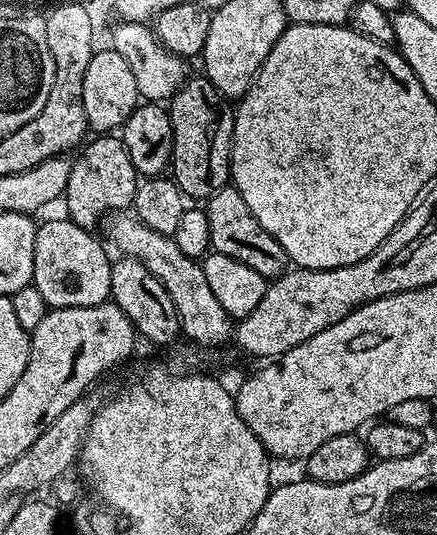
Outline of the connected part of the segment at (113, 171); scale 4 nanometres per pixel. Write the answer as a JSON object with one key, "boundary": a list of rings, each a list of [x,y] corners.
{"boundary":[[[100,133],[92,138],[79,148],[80,156],[72,159],[70,181],[62,196],[62,203],[68,206],[67,218],[87,229],[95,228],[99,219],[107,220],[113,213],[131,208],[138,182],[134,161],[130,161],[130,153],[126,153],[126,145],[119,134]]]}

